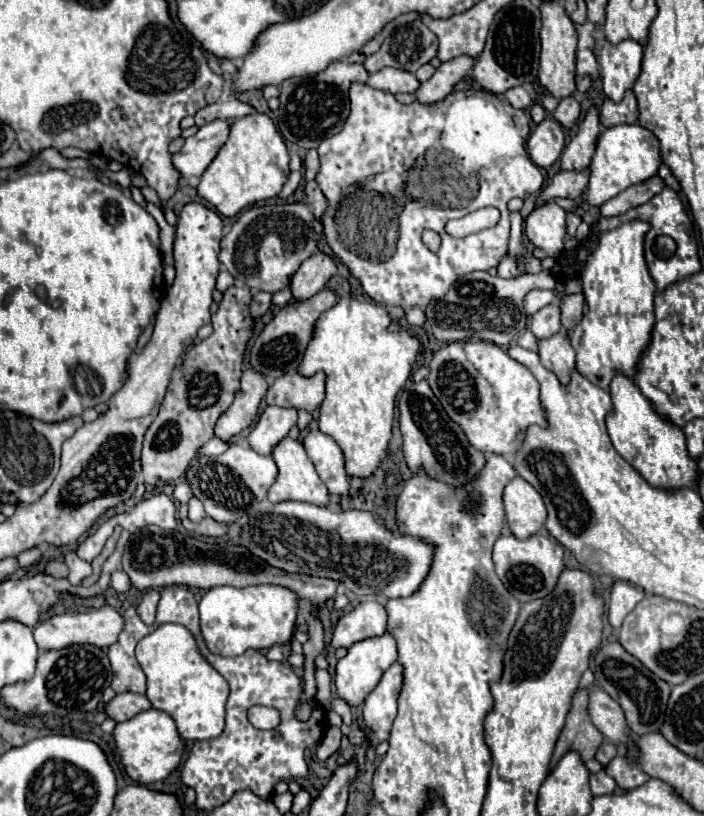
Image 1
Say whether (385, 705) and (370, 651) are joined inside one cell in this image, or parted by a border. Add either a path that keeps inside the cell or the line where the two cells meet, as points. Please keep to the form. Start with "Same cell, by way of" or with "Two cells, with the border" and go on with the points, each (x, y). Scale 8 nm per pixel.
Two cells, with the border (361, 706), (364, 700), (372, 693), (372, 690), (378, 685), (383, 673), (394, 662), (398, 661)

